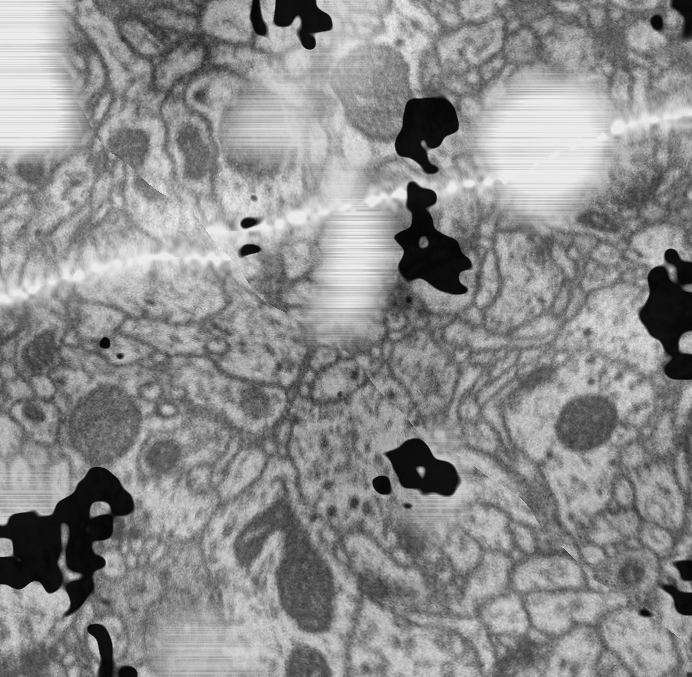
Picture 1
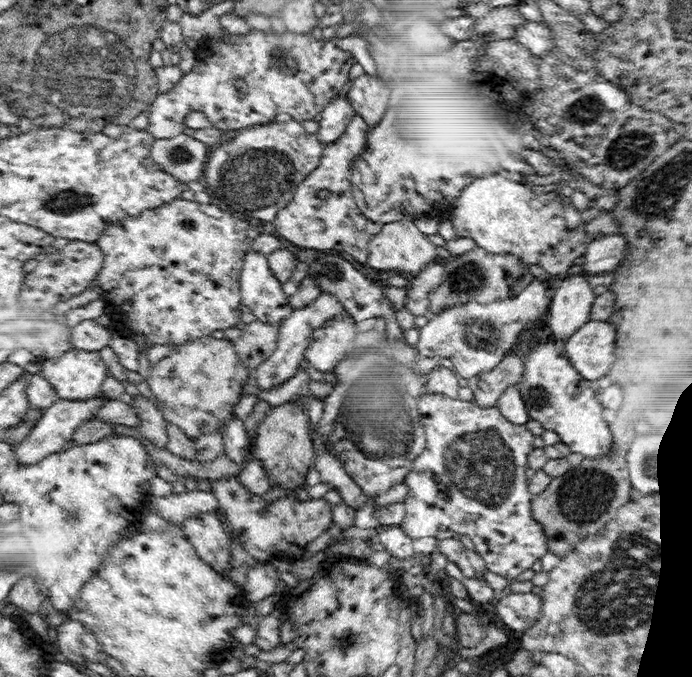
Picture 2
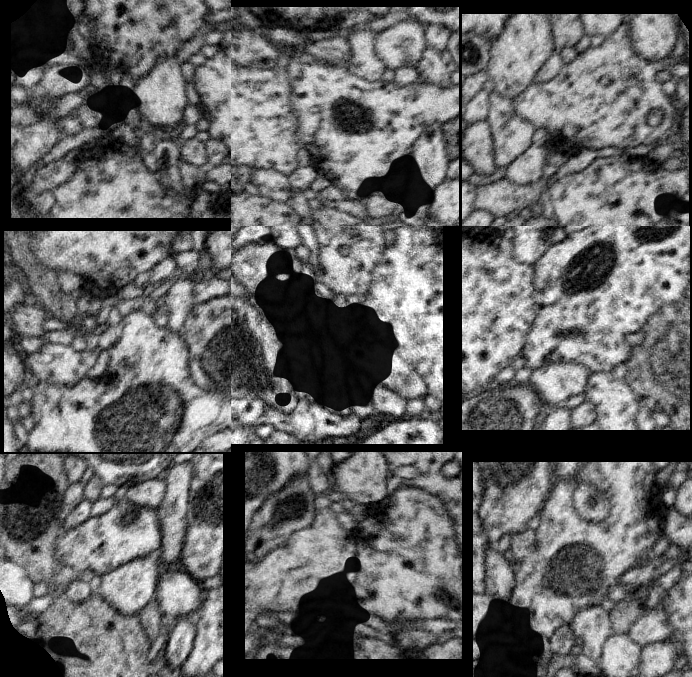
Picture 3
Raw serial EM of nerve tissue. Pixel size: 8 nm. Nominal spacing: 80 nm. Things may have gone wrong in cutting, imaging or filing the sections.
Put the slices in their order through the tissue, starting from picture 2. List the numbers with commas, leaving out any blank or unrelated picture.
2, 3, 1

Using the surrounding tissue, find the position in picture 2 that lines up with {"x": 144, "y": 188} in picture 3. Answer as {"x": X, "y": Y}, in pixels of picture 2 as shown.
{"x": 328, "y": 627}

